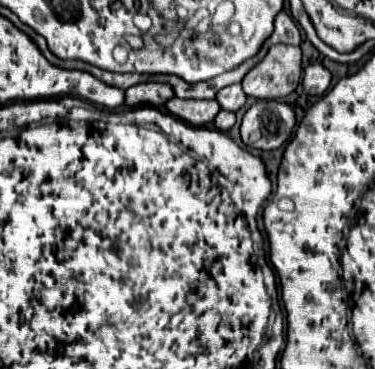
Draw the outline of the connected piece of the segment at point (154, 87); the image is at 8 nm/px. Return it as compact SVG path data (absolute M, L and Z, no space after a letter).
M139 83L125 91L127 105L153 105L161 107L173 97L173 89L167 83Z

